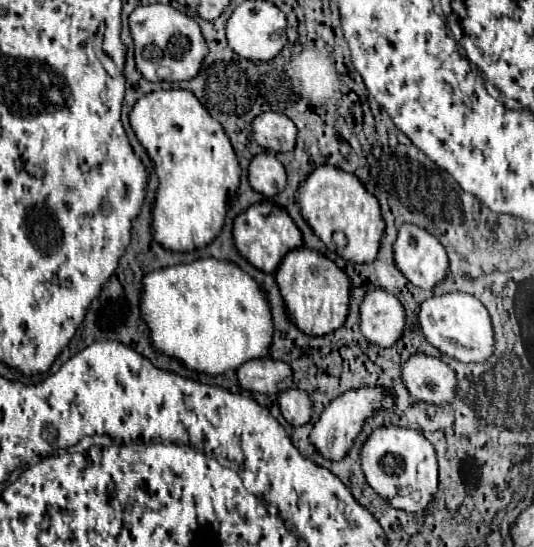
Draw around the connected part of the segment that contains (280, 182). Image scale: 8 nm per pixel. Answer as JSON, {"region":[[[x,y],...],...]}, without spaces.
{"region":[[[275,153],[257,155],[249,165],[249,183],[255,191],[275,197],[285,189],[287,175],[283,163],[275,157]]]}

